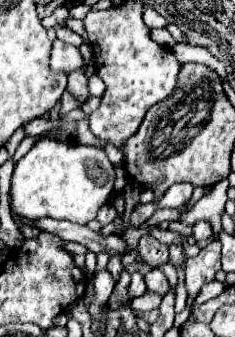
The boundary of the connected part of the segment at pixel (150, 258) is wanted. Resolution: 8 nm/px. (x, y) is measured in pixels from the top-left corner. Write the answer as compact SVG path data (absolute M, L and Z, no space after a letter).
M146 235L140 239L140 245L138 245L138 253L142 255L142 259L150 265L150 267L158 267L162 263L168 263L168 245L160 243L158 239Z

